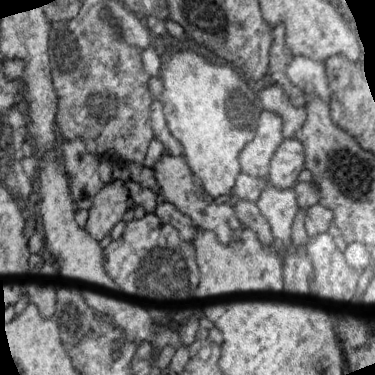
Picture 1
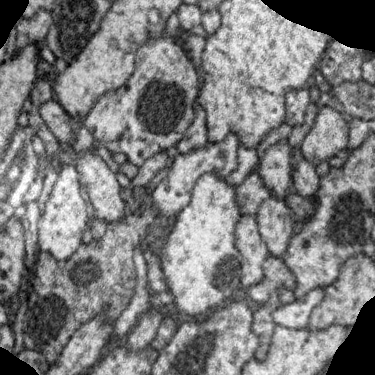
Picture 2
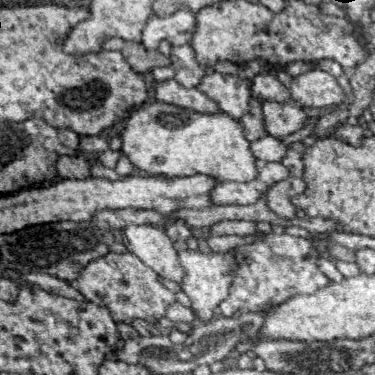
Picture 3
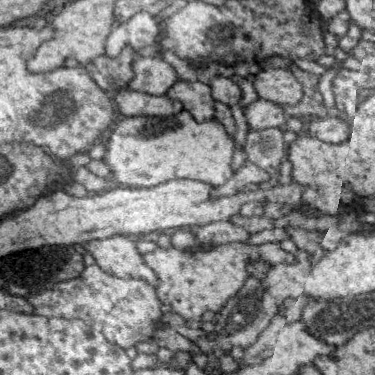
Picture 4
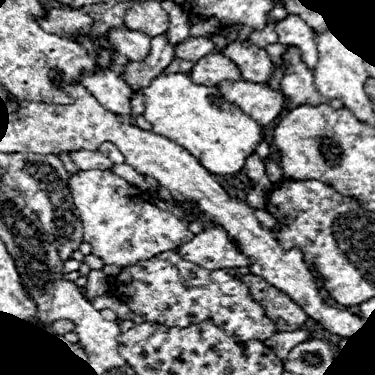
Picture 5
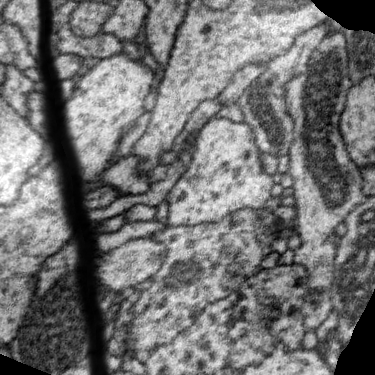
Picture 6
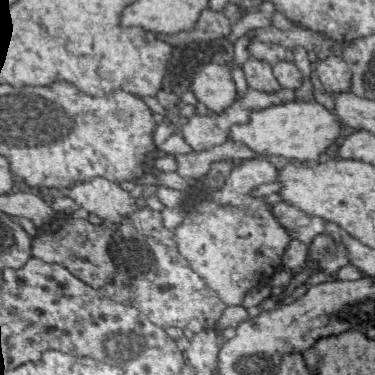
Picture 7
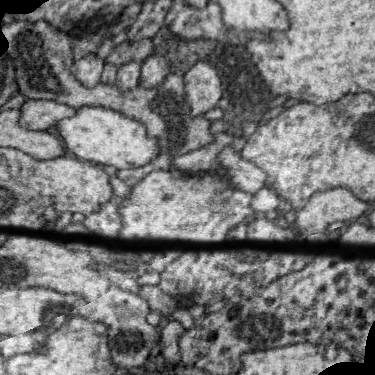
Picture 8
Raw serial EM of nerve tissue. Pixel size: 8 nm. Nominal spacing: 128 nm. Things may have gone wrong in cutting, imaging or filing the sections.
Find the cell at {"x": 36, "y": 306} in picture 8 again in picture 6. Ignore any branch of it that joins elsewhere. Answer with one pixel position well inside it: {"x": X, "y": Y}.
{"x": 373, "y": 107}

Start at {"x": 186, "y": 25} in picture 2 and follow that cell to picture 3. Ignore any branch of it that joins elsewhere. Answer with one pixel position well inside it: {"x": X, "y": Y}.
{"x": 368, "y": 262}

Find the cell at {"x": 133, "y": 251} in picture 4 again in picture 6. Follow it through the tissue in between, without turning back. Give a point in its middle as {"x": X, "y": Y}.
{"x": 137, "y": 261}

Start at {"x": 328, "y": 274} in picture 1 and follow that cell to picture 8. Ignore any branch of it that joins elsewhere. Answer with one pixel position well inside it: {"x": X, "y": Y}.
{"x": 88, "y": 71}

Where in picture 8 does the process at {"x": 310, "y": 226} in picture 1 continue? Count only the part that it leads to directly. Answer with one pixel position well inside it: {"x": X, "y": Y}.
{"x": 127, "y": 76}

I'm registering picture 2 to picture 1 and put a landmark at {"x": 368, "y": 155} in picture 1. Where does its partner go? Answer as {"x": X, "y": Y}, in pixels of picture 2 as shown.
{"x": 350, "y": 252}

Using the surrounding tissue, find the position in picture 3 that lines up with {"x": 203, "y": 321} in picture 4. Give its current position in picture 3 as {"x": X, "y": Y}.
{"x": 220, "y": 314}

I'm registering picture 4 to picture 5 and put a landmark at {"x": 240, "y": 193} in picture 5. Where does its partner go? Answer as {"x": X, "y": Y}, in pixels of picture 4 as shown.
{"x": 114, "y": 189}

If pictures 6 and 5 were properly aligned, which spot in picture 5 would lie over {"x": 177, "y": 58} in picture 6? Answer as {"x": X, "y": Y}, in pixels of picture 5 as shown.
{"x": 97, "y": 98}

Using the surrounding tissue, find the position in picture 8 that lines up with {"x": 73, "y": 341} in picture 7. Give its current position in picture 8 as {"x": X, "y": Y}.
{"x": 309, "y": 330}

